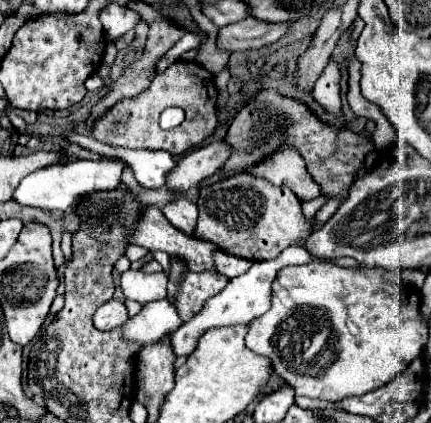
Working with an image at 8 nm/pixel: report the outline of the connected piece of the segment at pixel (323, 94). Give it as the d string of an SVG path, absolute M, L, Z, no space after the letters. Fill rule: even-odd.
M331 57L313 88L313 96L328 112L337 115L342 108L339 64Z

